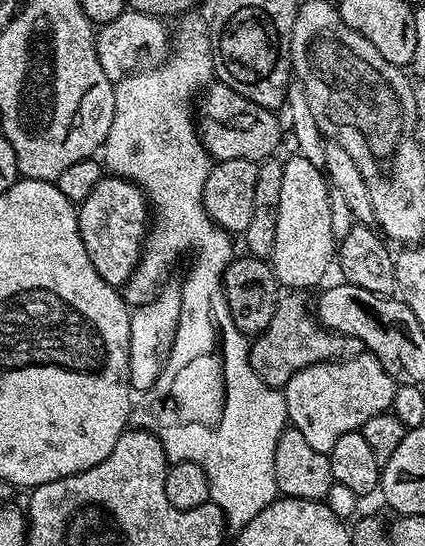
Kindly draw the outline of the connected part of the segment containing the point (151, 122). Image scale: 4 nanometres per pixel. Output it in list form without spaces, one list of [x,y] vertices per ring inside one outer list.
[[[186,17],[179,25],[169,58],[156,67],[139,69],[114,85],[116,109],[110,135],[102,146],[102,163],[109,172],[116,173],[119,179],[137,184],[153,207],[152,224],[147,230],[142,255],[129,280],[120,289],[127,306],[135,308],[152,303],[159,294],[158,287],[162,279],[182,251],[195,252],[186,284],[180,288],[182,316],[170,355],[154,387],[148,392],[148,398],[154,402],[154,419],[158,422],[156,439],[160,447],[162,443],[166,450],[167,460],[200,465],[204,473],[208,473],[210,502],[224,512],[231,528],[241,529],[279,498],[274,458],[276,441],[280,441],[280,433],[288,426],[286,396],[279,388],[269,387],[252,369],[250,343],[247,336],[236,329],[222,292],[222,274],[230,260],[235,258],[236,251],[230,248],[231,236],[221,228],[216,228],[204,209],[204,182],[208,179],[212,160],[202,146],[196,126],[196,96],[215,78],[214,56],[210,49],[207,24],[203,20],[201,23],[198,19],[190,18],[194,17]]]

